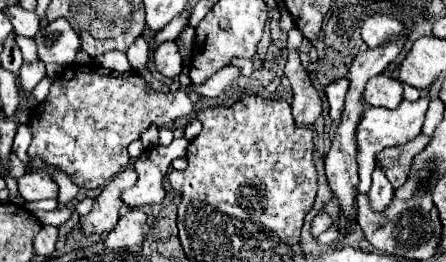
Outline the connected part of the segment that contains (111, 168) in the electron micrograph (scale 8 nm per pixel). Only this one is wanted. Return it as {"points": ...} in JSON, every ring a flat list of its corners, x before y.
{"points":[[69,64,67,68,63,68,63,74,51,84,47,98,31,110,29,126,33,130,33,140,31,140,27,154,39,156,47,160,47,164,57,166,79,188,95,190,95,188,105,186,113,176,117,176,119,172,123,172,123,168,129,166,127,146,133,140,139,140,139,136,151,124,167,126,175,122,177,118,189,116,191,112,193,112,193,104,183,90,163,94,163,92,155,92,153,88,149,88,147,82,133,72,117,74,97,64,85,64,85,66]]}

